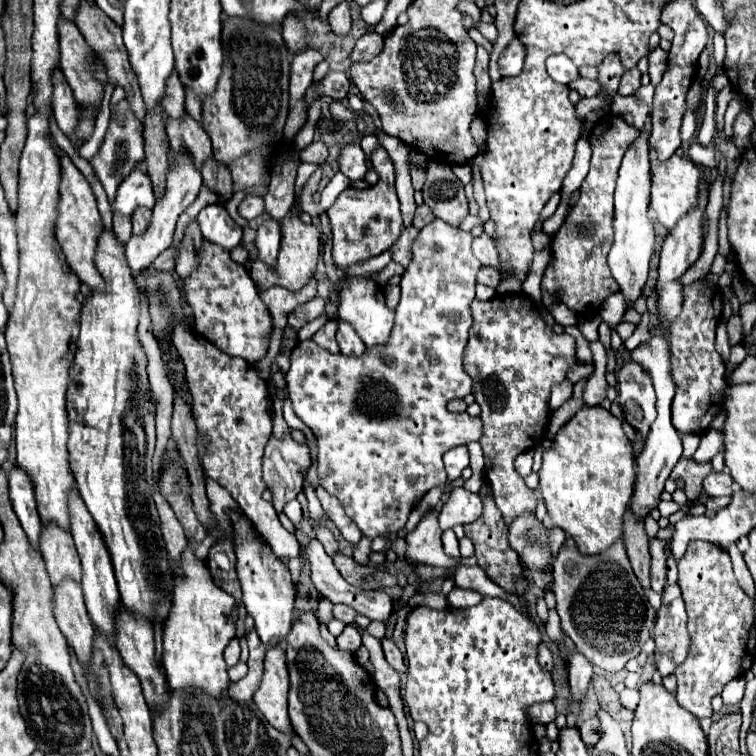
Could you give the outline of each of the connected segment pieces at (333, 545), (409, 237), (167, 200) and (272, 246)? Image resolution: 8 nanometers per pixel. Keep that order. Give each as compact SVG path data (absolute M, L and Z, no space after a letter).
M317 524L317 540L323 544L323 548L325 548L325 552L329 554L329 556L335 556L337 554L337 550L339 550L339 546L337 546L337 540L335 540L335 536L325 528L325 524Z
M409 226L409 228L405 228L405 230L401 232L399 240L393 244L391 252L393 252L393 260L395 260L397 264L401 264L401 266L409 266L409 262L411 262L411 258L413 258L411 244L413 244L413 240L415 240L417 232L419 232L417 228Z
M177 156L175 166L171 166L167 170L167 194L163 200L159 200L153 208L153 220L151 220L151 228L147 228L147 232L143 232L143 236L133 236L127 246L125 246L125 258L127 264L133 272L141 272L145 268L149 268L153 264L153 260L171 246L173 240L173 230L175 230L175 222L179 218L179 214L191 206L199 194L201 188L201 174L195 172L195 168L191 168L191 158L189 156Z
M265 220L263 226L257 230L257 250L259 258L267 264L275 264L275 256L279 252L279 240L281 240L281 222L277 220Z

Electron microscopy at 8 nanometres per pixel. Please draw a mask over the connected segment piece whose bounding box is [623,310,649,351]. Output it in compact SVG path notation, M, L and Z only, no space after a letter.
M649 310L645 312L645 314L641 314L641 322L637 324L637 328L635 328L635 332L627 338L623 342L624 347L628 351L633 351L637 346L643 343L647 343L647 340L649 340L649 331L647 329L647 324L649 324Z

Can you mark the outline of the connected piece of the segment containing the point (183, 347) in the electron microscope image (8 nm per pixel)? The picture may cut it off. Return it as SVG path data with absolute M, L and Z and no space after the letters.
M179 328L179 332L173 336L173 344L179 348L187 378L191 380L195 408L193 418L197 428L211 436L211 456L207 456L203 462L207 474L211 474L215 482L231 492L243 514L253 522L263 540L267 540L275 556L299 556L301 550L297 546L297 538L281 526L273 504L261 498L261 494L267 490L267 484L261 478L263 450L271 438L271 412L265 408L271 406L267 382L259 378L257 370L249 362L227 356L193 328Z

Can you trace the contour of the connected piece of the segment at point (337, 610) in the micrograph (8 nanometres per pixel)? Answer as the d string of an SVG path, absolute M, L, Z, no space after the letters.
M335 606L333 608L333 616L343 620L345 624L351 624L357 618L357 612L353 608L347 608L347 606Z

